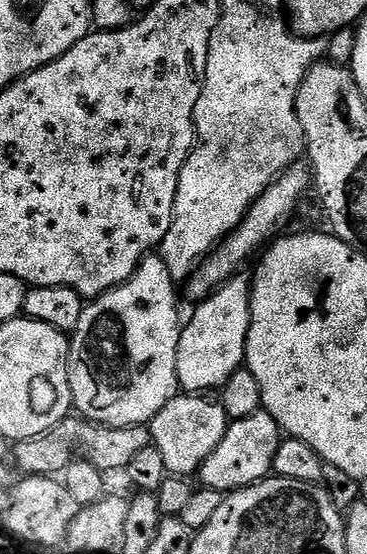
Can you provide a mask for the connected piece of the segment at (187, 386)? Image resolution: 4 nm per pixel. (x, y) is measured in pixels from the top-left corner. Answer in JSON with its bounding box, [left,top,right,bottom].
[177,274,252,394]

